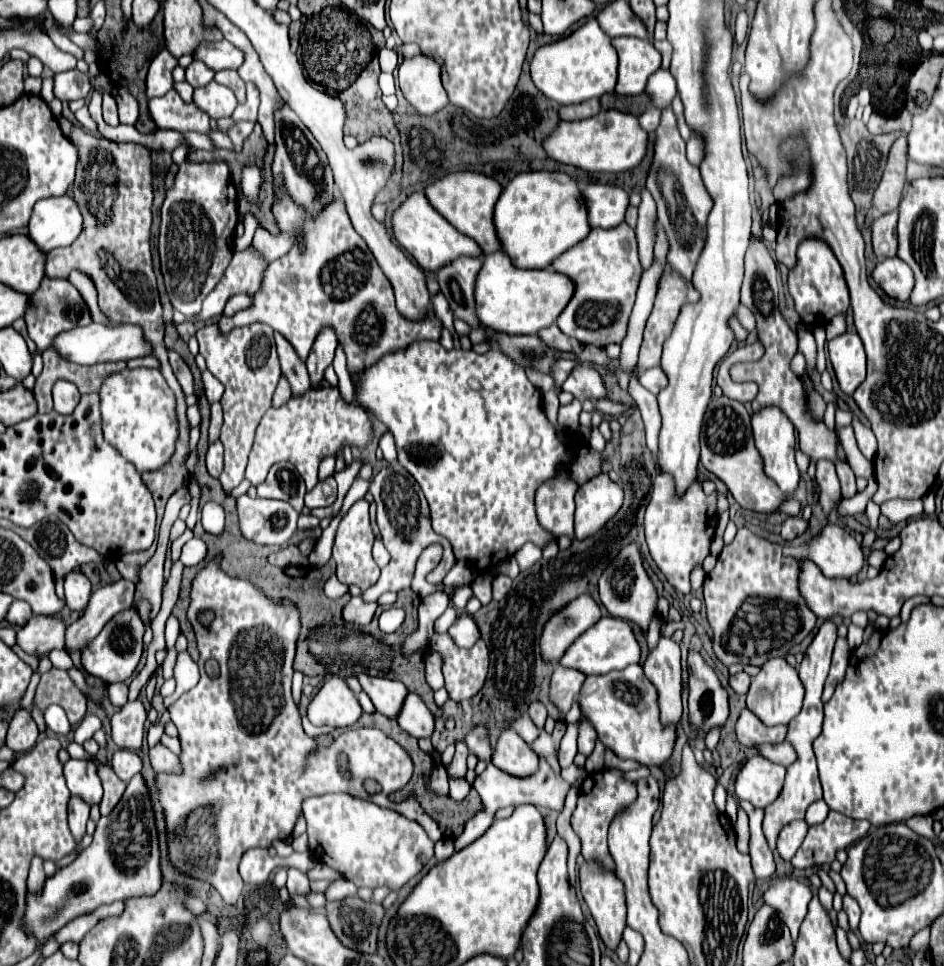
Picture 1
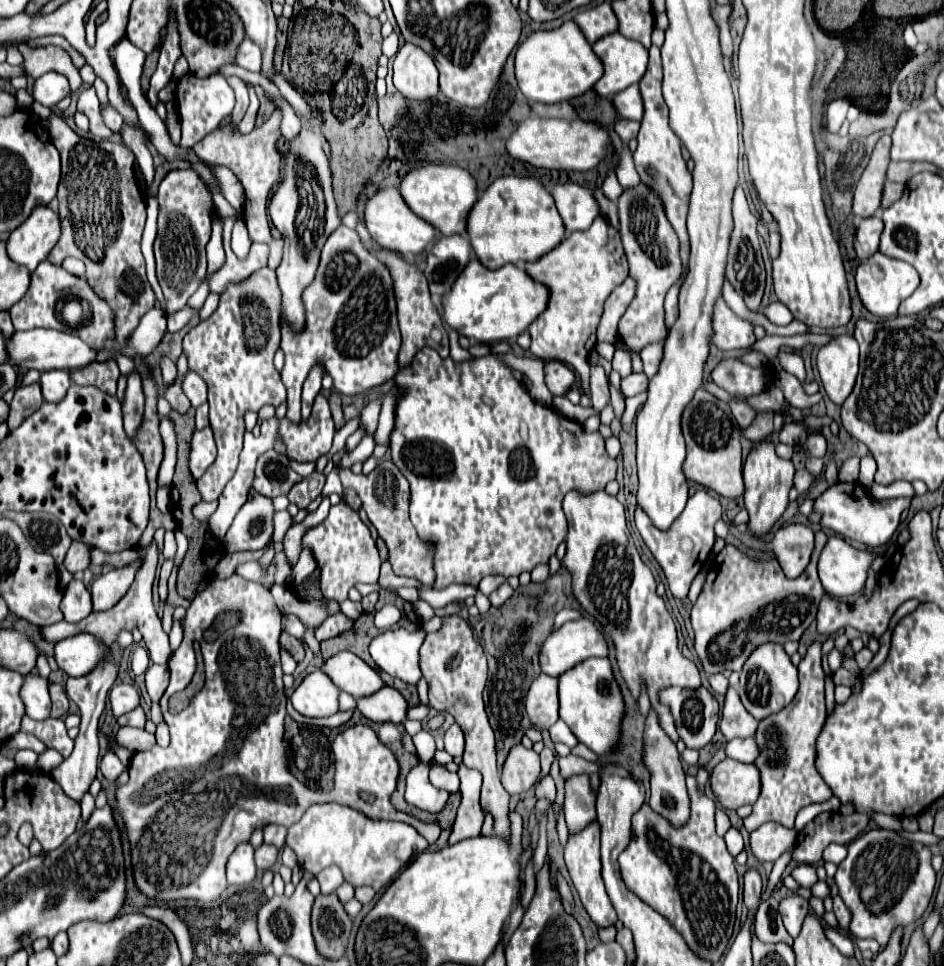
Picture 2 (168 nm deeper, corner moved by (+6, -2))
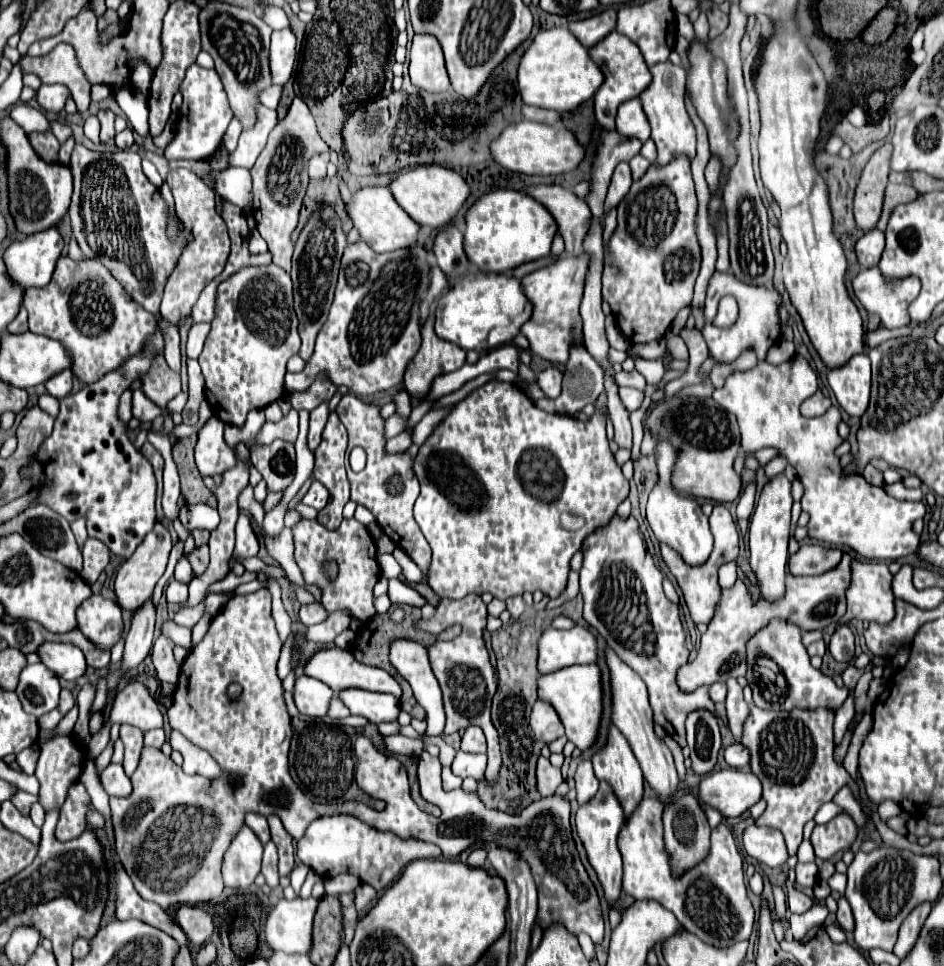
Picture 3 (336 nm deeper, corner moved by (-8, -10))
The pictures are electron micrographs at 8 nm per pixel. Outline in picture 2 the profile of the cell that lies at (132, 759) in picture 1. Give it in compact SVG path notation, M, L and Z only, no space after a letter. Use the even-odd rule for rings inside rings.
M106 752L100 760L100 774L108 780L108 782L116 782L118 776L124 772L122 762L118 760L118 756L114 752Z

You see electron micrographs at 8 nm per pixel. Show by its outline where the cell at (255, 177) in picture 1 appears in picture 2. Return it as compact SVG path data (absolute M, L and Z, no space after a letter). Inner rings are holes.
M186 74L178 80L176 86L176 104L178 104L178 116L182 126L182 148L192 148L198 140L202 140L206 134L210 134L210 128L216 128L224 116L228 116L234 108L234 90L228 86L224 76L208 76L208 78L196 78L194 74Z

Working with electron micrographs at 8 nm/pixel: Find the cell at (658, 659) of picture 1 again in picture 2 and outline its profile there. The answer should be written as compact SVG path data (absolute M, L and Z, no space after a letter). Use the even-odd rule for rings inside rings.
M654 710L650 712L650 716L646 720L644 764L652 774L652 780L650 780L652 794L650 794L648 804L652 806L652 810L656 814L660 814L668 822L672 822L672 826L684 826L684 822L688 822L688 818L690 818L690 798L688 798L688 790L686 790L686 776L680 766L680 754L676 750L676 744L658 726L658 718L656 718Z

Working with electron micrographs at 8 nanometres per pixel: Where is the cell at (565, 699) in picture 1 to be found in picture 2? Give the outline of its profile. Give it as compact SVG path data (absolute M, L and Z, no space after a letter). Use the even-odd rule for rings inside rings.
M540 674L528 694L526 694L526 712L534 728L548 730L558 720L558 690L556 678Z

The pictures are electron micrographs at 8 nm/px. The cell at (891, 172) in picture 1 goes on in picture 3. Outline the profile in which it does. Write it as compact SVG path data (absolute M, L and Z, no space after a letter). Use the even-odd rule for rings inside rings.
M886 142L882 148L874 152L858 182L854 196L854 218L862 230L874 228L880 220L884 192L890 174L890 158L892 158L892 144Z

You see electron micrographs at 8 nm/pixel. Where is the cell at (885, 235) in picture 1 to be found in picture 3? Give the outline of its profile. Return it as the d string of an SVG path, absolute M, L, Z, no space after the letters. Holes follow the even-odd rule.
M872 228L856 242L856 254L862 268L878 266L884 250L884 240L886 240L884 232L878 228Z

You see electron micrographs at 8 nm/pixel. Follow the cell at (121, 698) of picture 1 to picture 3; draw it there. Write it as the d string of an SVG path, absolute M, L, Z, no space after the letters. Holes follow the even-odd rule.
M134 680L114 696L106 718L106 728L112 722L130 724L140 730L162 728L162 712L148 688Z

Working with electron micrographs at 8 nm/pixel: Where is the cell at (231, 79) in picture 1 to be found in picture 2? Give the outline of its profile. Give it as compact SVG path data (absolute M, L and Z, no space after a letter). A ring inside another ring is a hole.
M228 76L226 78L228 84L234 88L236 92L236 106L232 112L230 125L224 127L224 130L214 130L212 134L208 134L204 140L200 140L192 150L194 154L206 162L206 164L218 164L218 166L226 166L230 168L238 180L244 186L246 192L246 206L244 206L244 222L248 226L250 238L254 242L264 242L270 248L270 256L268 256L268 268L276 270L278 264L281 263L283 255L284 242L274 240L270 236L270 226L268 226L268 200L270 200L270 192L272 188L282 180L282 154L276 148L278 138L280 138L280 122L282 122L282 110L276 108L272 112L272 116L258 128L254 128L248 136L240 136L233 124L241 120L246 112L246 106L250 102L248 98L248 90L244 86L244 82L238 76Z

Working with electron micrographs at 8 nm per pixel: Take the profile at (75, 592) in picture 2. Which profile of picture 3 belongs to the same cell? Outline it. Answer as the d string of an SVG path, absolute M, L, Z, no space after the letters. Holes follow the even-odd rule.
M92 594L88 600L84 600L76 610L76 618L82 634L98 648L112 648L124 632L120 606L114 600L102 598L100 594Z

